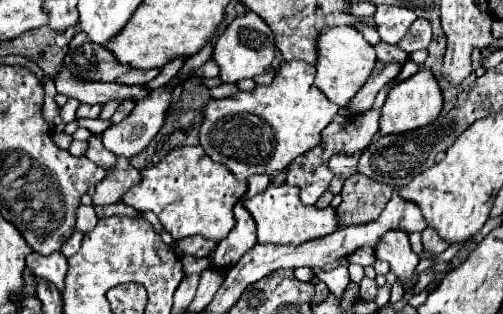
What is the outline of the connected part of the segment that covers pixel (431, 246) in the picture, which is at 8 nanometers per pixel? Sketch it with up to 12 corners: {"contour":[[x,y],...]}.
{"contour":[[430,227],[422,231],[422,247],[426,253],[442,253],[446,243],[434,235]]}

